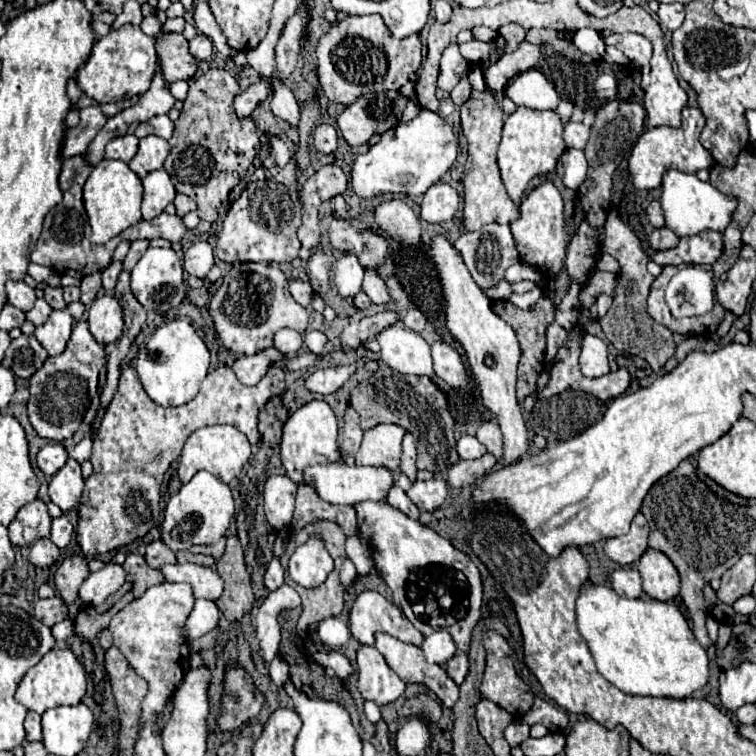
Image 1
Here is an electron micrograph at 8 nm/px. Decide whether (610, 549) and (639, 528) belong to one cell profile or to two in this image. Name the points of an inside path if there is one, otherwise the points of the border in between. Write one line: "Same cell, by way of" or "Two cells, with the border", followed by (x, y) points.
Same cell, by way of (629, 547)

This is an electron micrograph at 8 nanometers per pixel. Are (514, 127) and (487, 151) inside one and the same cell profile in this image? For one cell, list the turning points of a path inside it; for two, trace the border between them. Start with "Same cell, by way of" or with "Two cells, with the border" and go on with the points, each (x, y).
Two cells, with the border (505, 116), (502, 139), (497, 153), (498, 166), (503, 185), (509, 197), (515, 205), (519, 206)

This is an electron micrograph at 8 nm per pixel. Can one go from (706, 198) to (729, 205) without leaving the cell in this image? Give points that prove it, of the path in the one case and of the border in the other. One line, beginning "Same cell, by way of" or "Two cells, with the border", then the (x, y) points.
Same cell, by way of (718, 205)

